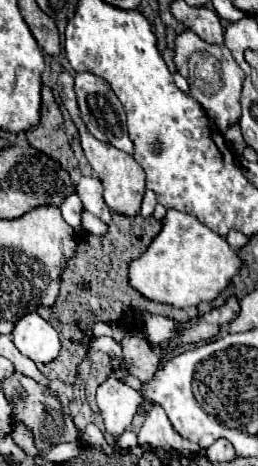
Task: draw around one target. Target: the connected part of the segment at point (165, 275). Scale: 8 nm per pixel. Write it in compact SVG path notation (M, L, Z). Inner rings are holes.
M168 210L160 234L152 240L140 258L130 262L128 282L134 290L152 302L188 308L198 306L200 302L210 304L216 294L228 286L230 278L238 272L240 266L242 260L222 236L214 234L192 214Z

